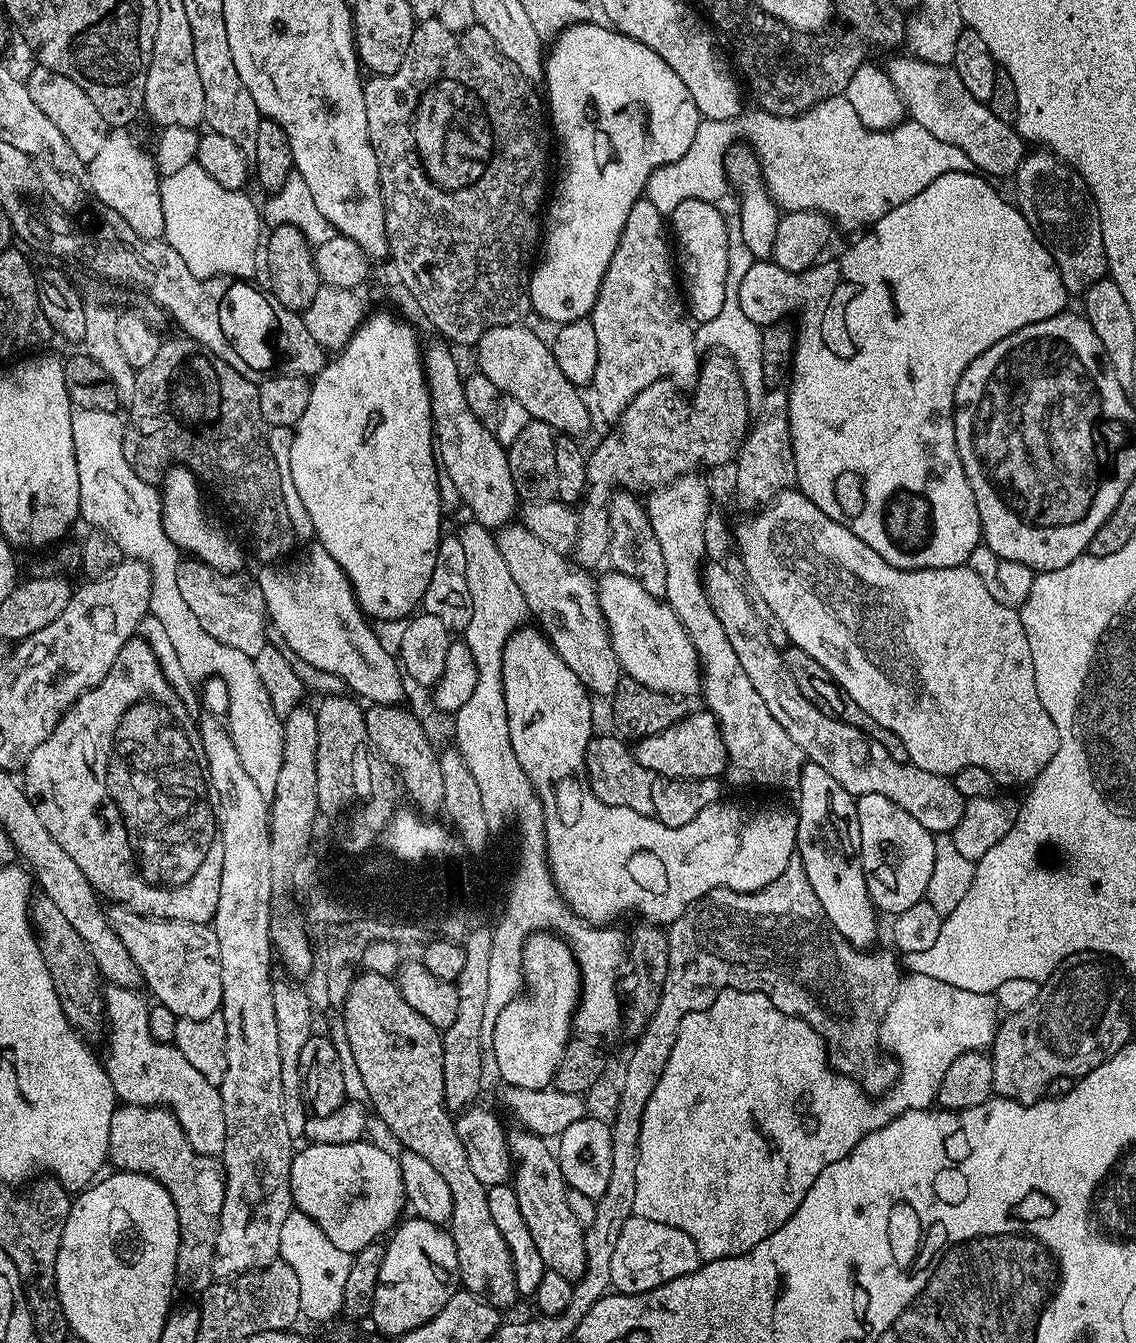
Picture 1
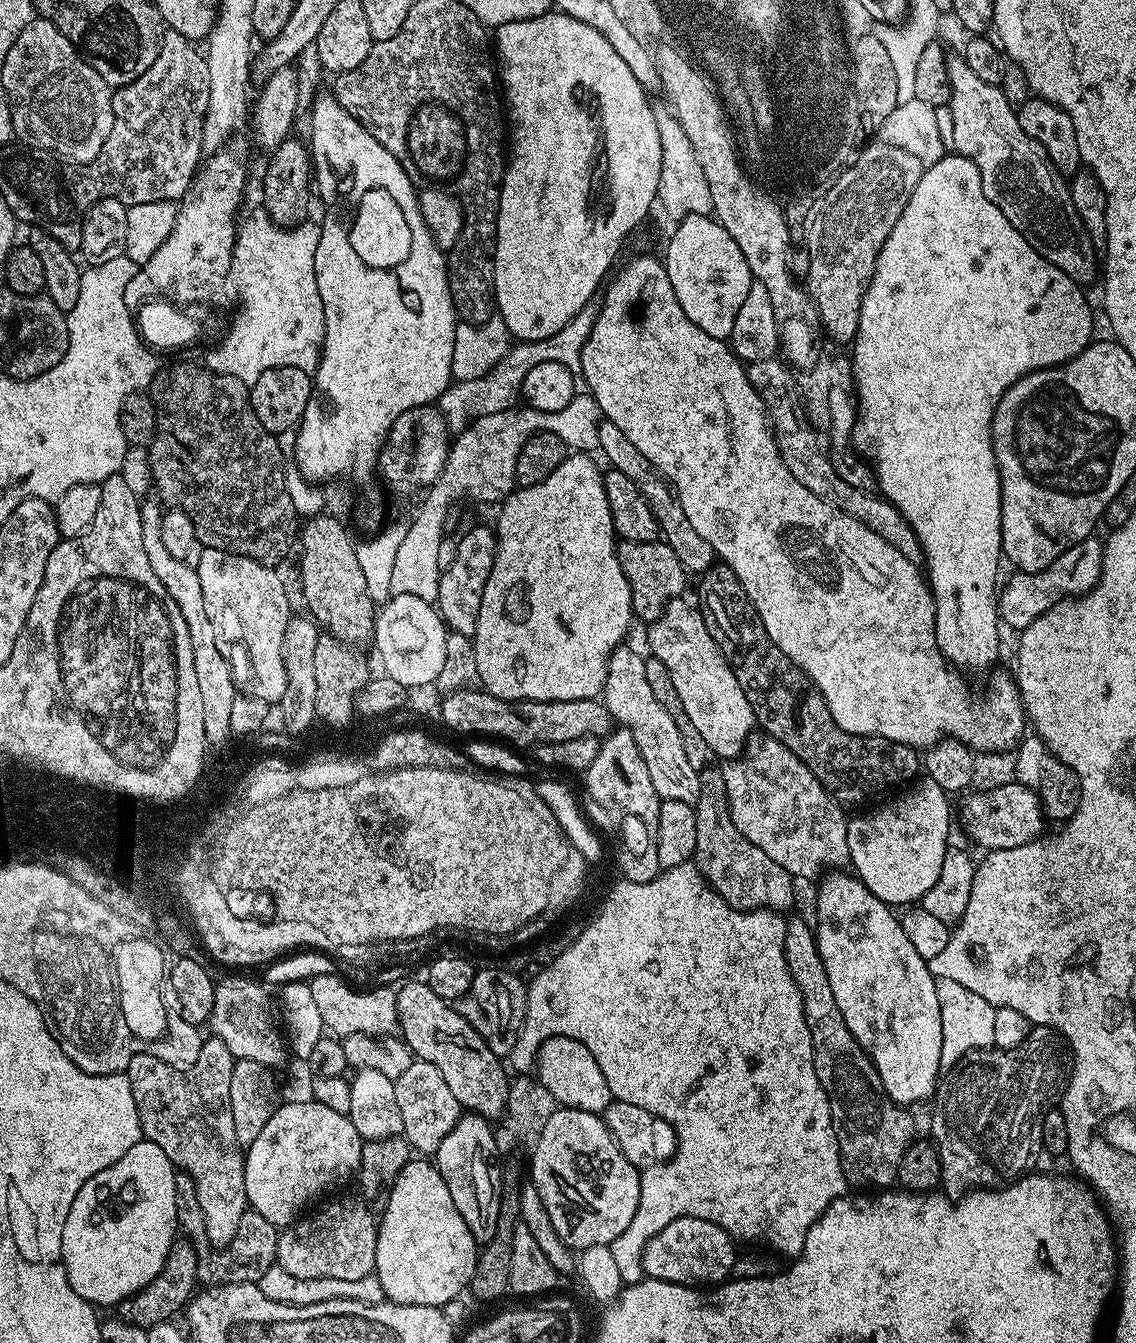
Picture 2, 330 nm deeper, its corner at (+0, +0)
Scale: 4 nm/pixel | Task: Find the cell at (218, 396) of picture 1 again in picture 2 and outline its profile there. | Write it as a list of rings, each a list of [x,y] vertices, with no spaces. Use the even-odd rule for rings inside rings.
[[[172,364],[169,368],[161,367],[152,379],[152,383],[146,389],[152,397],[156,407],[156,433],[152,443],[147,445],[148,468],[152,471],[152,480],[156,483],[155,495],[169,509],[177,508],[182,510],[194,522],[194,534],[197,541],[205,548],[222,548],[239,556],[250,558],[259,564],[269,566],[279,565],[279,560],[284,560],[288,556],[288,547],[293,547],[294,537],[298,532],[298,515],[290,494],[287,492],[286,469],[284,470],[284,458],[286,452],[280,448],[280,440],[273,433],[268,432],[260,425],[254,410],[250,406],[249,385],[243,384],[237,376],[227,376],[221,372],[214,372],[207,366],[199,368],[196,364]]]

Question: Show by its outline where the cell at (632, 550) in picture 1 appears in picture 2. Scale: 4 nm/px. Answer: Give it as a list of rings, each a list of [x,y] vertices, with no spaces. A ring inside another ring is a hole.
[[[687,599],[670,600],[653,624],[647,625],[648,652],[670,670],[670,682],[682,698],[682,710],[694,722],[694,730],[702,734],[709,753],[713,757],[722,756],[723,761],[737,759],[749,743],[752,728],[757,727],[756,715],[734,678],[734,670],[726,662],[722,650],[710,638],[706,622],[695,603],[687,604]]]

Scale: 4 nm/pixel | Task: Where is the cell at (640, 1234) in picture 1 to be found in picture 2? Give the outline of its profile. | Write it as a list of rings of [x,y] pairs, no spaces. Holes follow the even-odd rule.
[[[679,1216],[663,1230],[658,1230],[642,1254],[645,1277],[689,1286],[715,1286],[733,1275],[738,1257],[737,1245],[722,1226],[702,1218]]]

